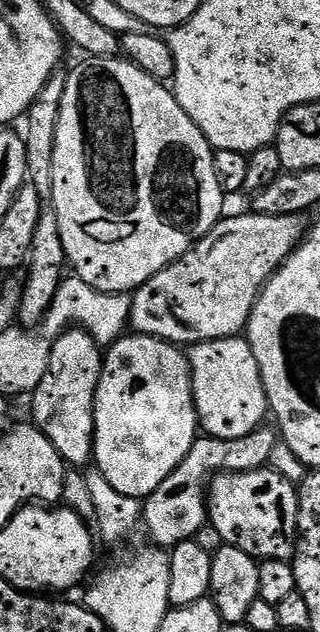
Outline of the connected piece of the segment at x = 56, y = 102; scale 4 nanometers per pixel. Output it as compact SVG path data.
M60 69L52 73L49 81L45 81L45 89L37 93L37 101L33 101L33 105L27 110L25 116L27 131L22 132L27 161L27 183L33 189L37 189L39 202L44 204L41 209L41 221L37 221L37 230L33 232L31 257L25 267L27 280L19 291L17 319L27 329L34 329L43 322L43 318L49 313L49 305L53 305L53 297L57 297L57 289L62 285L69 267L65 245L61 245L61 225L57 225L57 213L54 207L47 205L53 197L53 149L57 141L61 101L65 101L67 77L68 72Z

